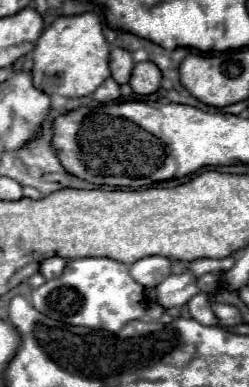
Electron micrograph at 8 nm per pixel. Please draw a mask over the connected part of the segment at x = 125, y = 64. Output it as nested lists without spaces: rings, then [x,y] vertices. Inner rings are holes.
[[[114,48],[110,52],[110,72],[112,72],[112,78],[122,86],[130,80],[130,74],[132,74],[132,56],[128,50],[122,50],[122,48]]]

